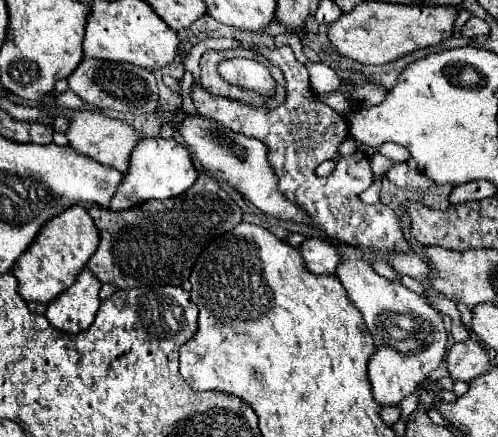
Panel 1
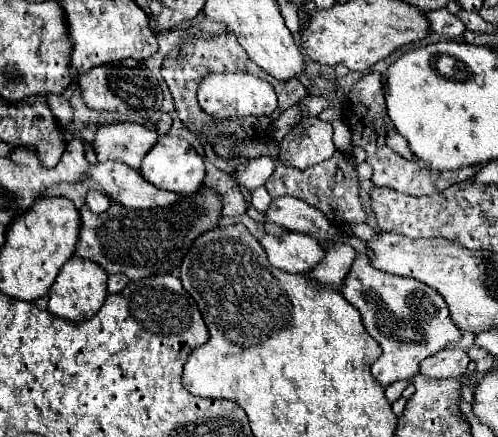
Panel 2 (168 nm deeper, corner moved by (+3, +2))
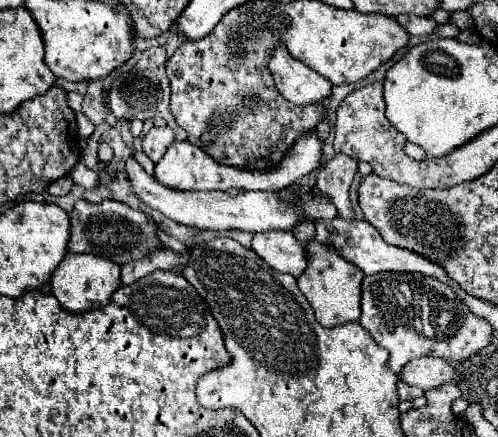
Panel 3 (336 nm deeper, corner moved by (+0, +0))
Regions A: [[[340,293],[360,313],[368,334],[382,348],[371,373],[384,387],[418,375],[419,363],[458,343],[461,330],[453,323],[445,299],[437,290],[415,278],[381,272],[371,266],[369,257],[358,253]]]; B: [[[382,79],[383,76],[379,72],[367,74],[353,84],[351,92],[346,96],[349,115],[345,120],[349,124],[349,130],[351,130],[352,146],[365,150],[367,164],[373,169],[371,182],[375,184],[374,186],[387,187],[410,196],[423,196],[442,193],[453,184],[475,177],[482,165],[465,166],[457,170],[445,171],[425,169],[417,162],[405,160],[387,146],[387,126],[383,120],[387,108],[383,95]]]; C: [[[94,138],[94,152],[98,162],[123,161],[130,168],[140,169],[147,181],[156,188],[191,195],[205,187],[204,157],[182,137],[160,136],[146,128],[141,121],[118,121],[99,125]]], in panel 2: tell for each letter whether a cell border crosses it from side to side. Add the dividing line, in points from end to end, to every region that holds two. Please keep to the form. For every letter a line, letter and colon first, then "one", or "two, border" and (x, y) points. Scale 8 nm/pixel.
A: one
B: one
C: two, border (160, 136), (144, 155), (141, 160), (140, 169)

